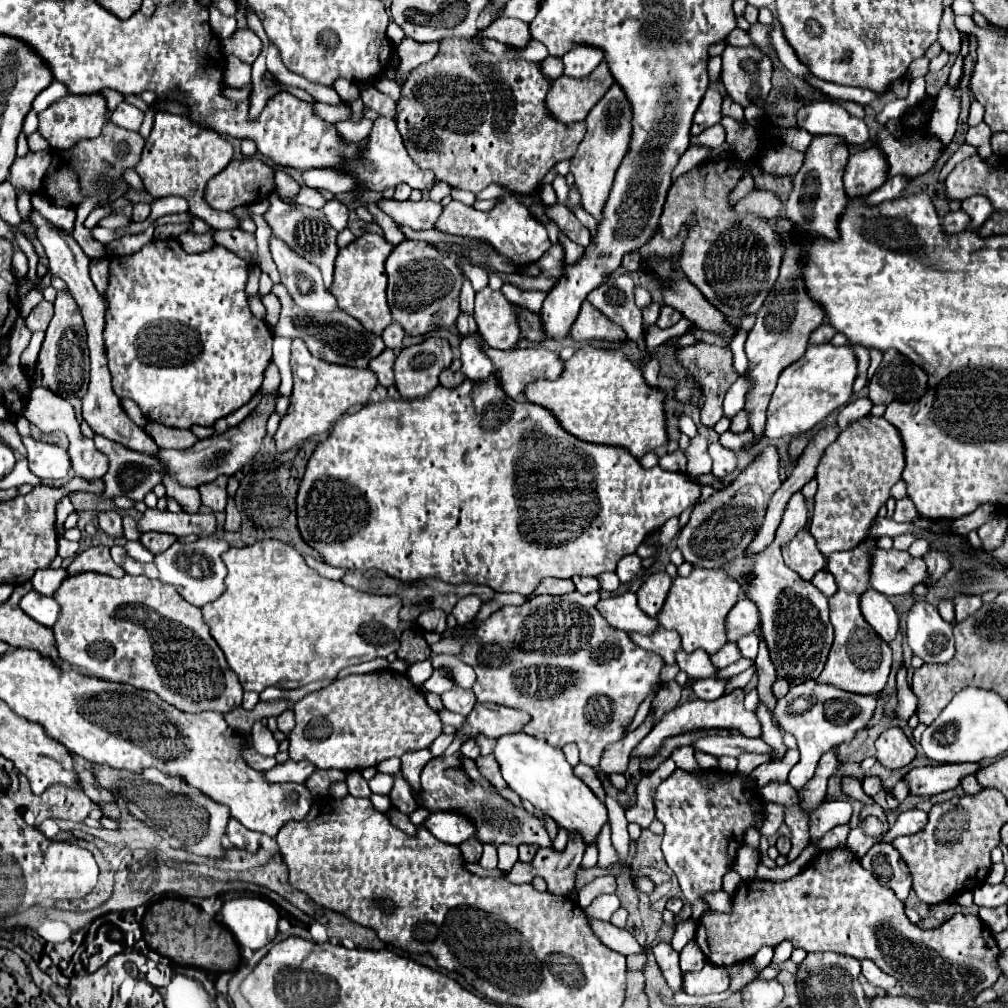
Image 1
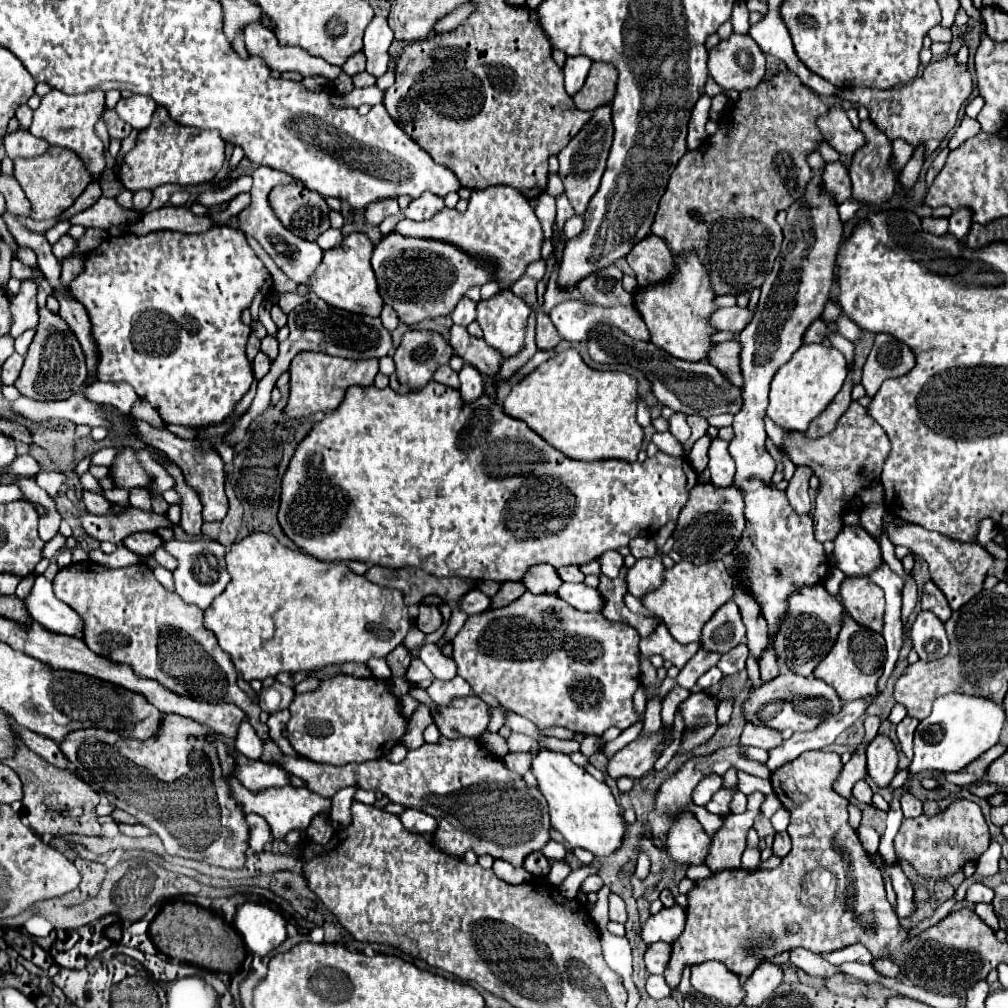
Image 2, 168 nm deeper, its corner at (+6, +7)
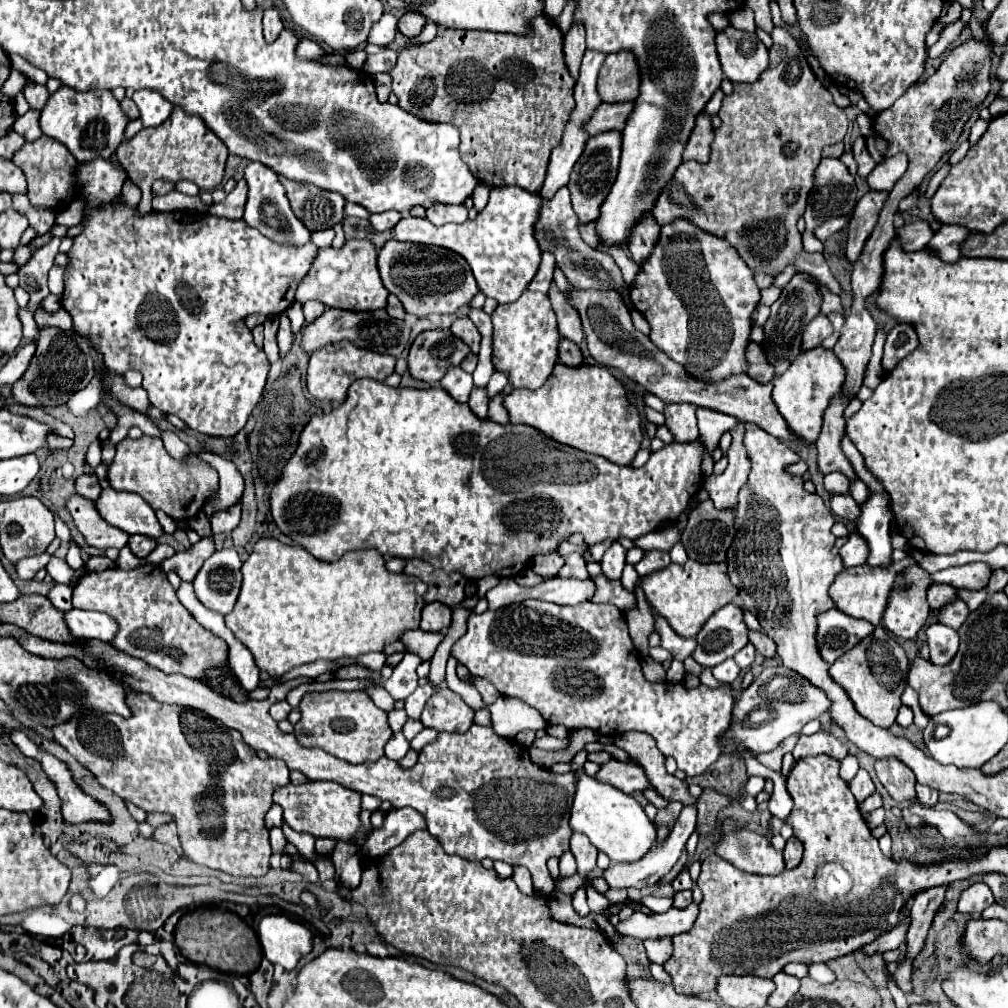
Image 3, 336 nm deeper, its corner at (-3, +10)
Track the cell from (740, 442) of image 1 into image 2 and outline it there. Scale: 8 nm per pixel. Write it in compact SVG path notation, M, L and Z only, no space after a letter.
M704 435L702 439L698 439L698 441L696 441L696 445L692 447L692 453L688 455L690 465L692 465L698 473L702 473L702 471L706 469L706 461L708 461L708 447L710 447L710 439Z

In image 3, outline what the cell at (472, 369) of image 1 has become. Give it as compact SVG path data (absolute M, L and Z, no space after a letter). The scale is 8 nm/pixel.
M473 388L471 390L471 396L469 396L469 408L479 416L479 418L487 418L487 402L489 402L489 398L487 398L487 390L485 388Z

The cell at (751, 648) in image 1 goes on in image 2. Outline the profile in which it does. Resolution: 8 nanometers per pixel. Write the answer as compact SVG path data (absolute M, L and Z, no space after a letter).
M742 643L738 645L736 649L728 651L726 655L720 657L718 661L718 669L724 673L724 675L736 675L744 669L746 665L746 657L748 657L748 647Z

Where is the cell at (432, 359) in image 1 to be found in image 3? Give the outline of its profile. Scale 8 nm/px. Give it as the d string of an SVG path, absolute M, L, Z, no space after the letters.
M427 330L421 332L411 344L407 356L409 372L415 380L423 380L433 386L449 368L459 366L467 354L469 346L449 334L449 330Z

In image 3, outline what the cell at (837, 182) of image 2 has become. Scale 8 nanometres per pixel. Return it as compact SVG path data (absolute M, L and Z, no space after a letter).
M823 158L819 168L817 168L817 186L809 192L807 198L807 210L803 214L805 218L805 232L803 232L803 246L807 252L821 252L821 242L817 238L811 238L813 230L817 226L821 226L825 220L839 216L839 214L849 214L855 206L855 198L857 198L857 186L853 176L849 174L847 166L843 162L839 162L837 158Z

